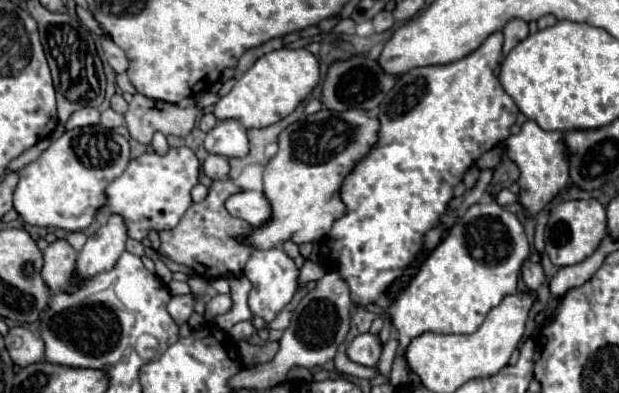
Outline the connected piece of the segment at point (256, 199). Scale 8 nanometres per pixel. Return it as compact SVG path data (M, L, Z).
M243 190L241 194L233 194L233 198L225 202L225 208L229 210L229 214L247 220L255 228L271 220L271 204L263 192Z

